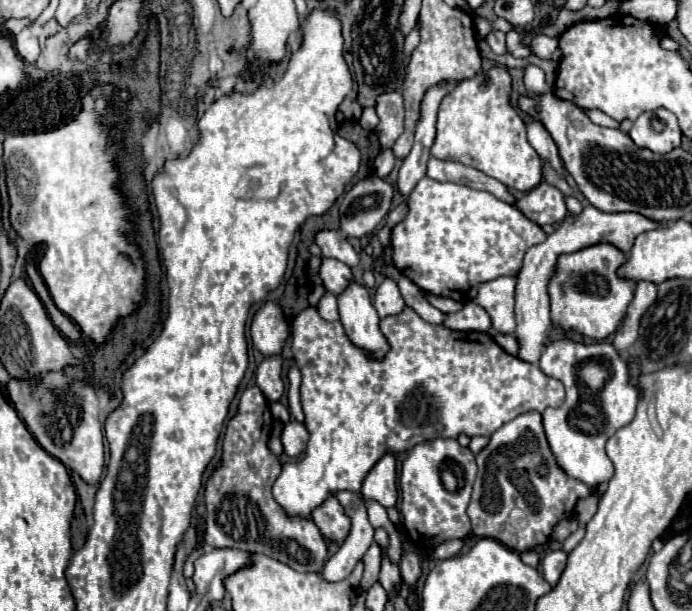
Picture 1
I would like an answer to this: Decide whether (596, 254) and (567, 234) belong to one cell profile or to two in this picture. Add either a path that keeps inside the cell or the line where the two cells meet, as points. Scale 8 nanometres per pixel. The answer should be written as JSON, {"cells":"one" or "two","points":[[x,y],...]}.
{"cells":"two","points":[[557,261],[561,255],[571,254],[579,249],[583,249],[583,247],[590,247],[602,242],[611,243],[612,246],[624,251],[624,254]]}

